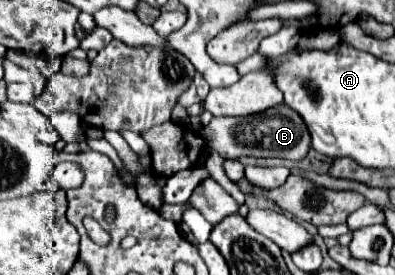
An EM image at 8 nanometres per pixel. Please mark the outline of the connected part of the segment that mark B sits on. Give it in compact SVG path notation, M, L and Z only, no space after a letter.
M286 103L274 105L262 113L246 117L214 117L208 127L200 131L206 145L216 149L224 159L236 157L282 157L300 161L310 151L310 131L304 119Z

